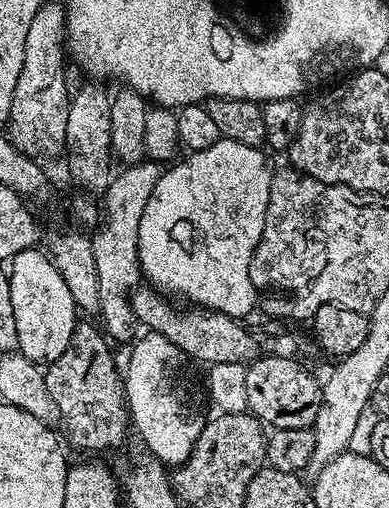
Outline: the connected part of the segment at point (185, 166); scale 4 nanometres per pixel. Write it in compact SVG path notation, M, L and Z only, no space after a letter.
M221 138L220 140L214 142L212 146L206 148L206 150L198 150L197 152L189 151L187 153L185 160L182 158L177 159L175 163L171 166L165 167L160 173L158 178L157 185L154 186L153 193L150 194L150 200L145 206L145 210L142 211L142 218L138 225L138 242L137 242L137 254L138 262L140 263L140 270L143 276L143 279L147 281L152 288L159 290L161 293L167 294L169 297L177 298L176 296L181 296L182 299L188 300L189 305L199 306L202 308L208 308L211 312L221 312L224 315L232 316L235 318L245 318L252 312L252 307L255 309L258 304L258 297L256 291L254 290L254 282L250 282L250 262L254 258L254 250L258 246L258 242L262 238L262 226L266 226L266 206L270 202L270 182L272 181L272 173L274 171L273 165L268 165L268 160L263 156L263 151L260 148L255 148L254 146L242 146L242 142L234 142L233 140L225 140Z

